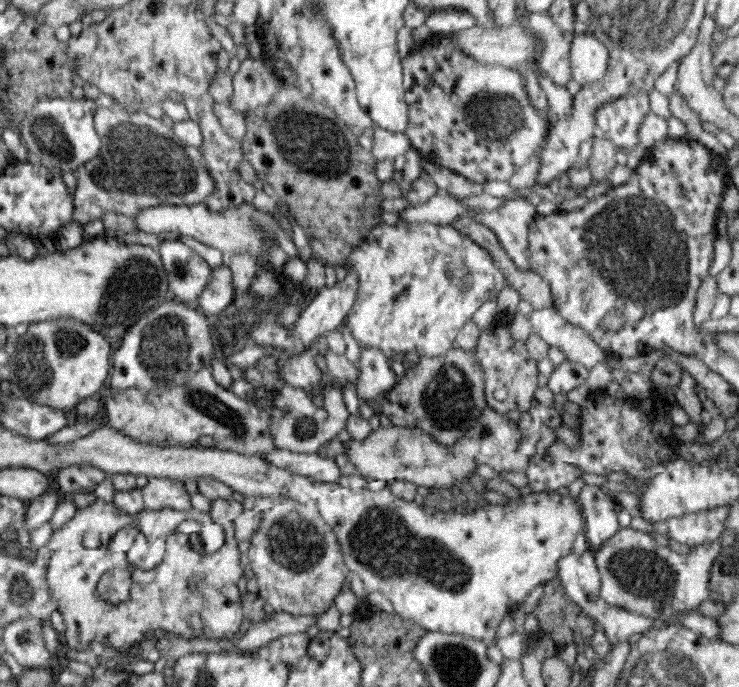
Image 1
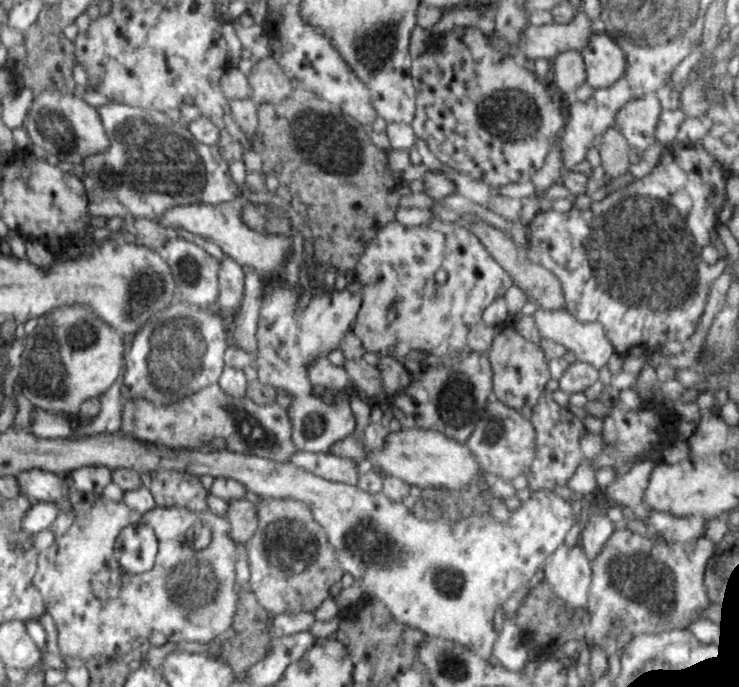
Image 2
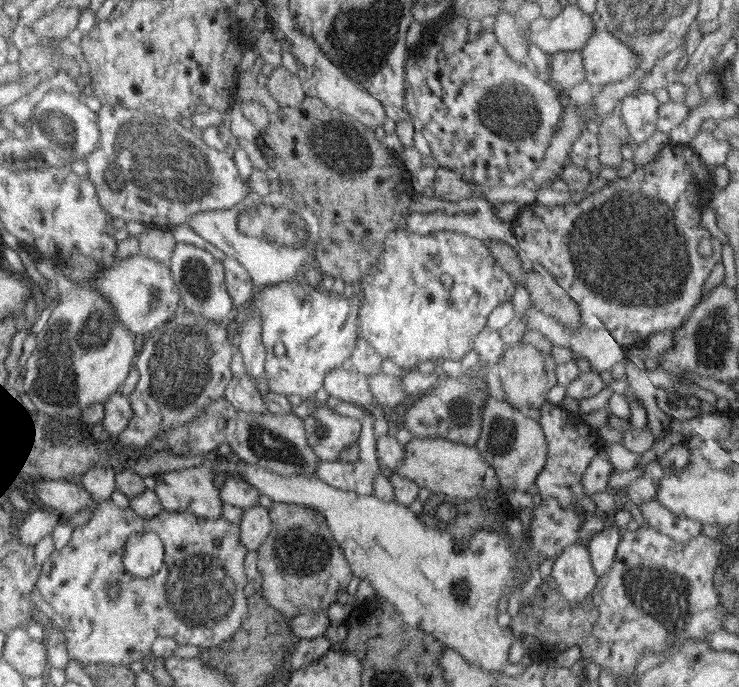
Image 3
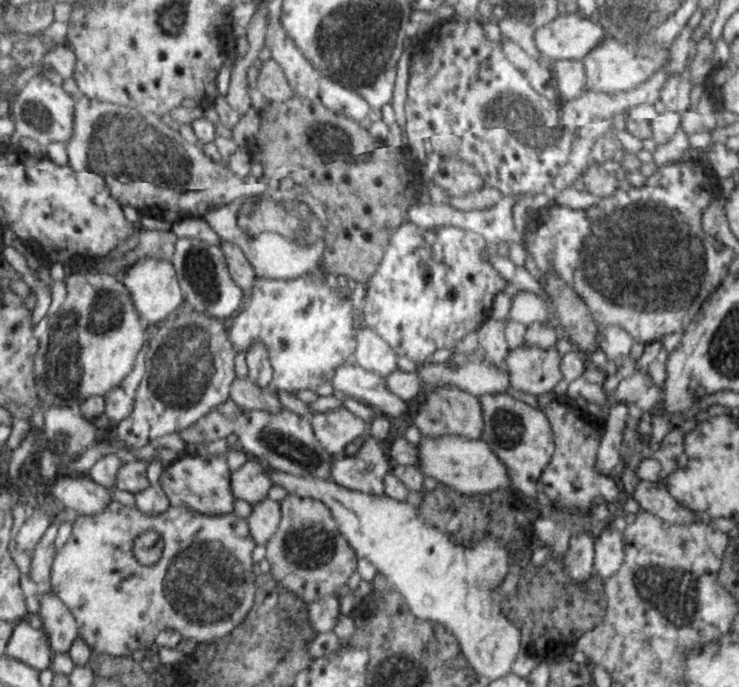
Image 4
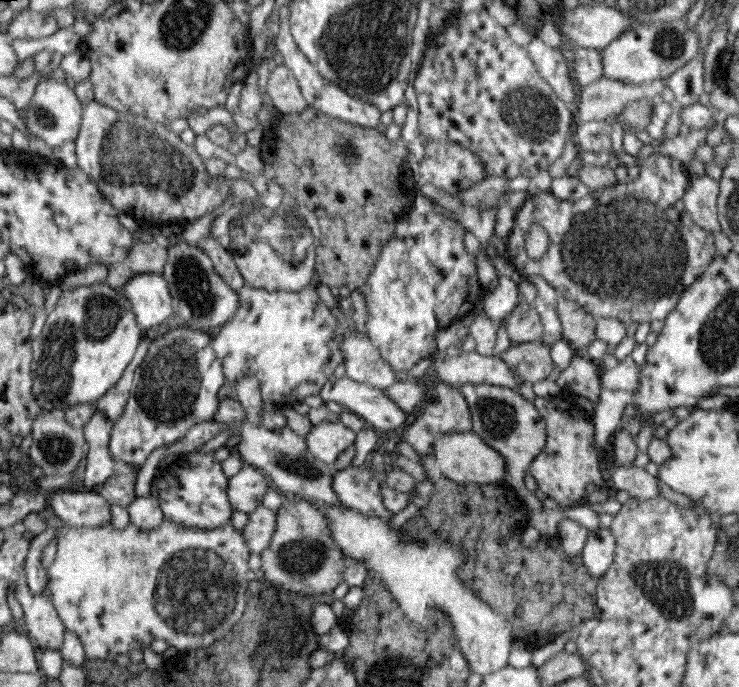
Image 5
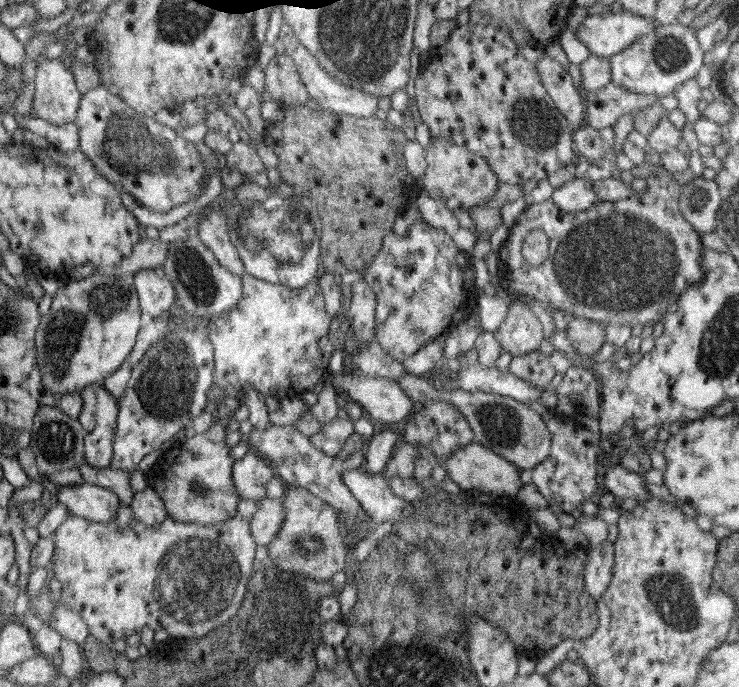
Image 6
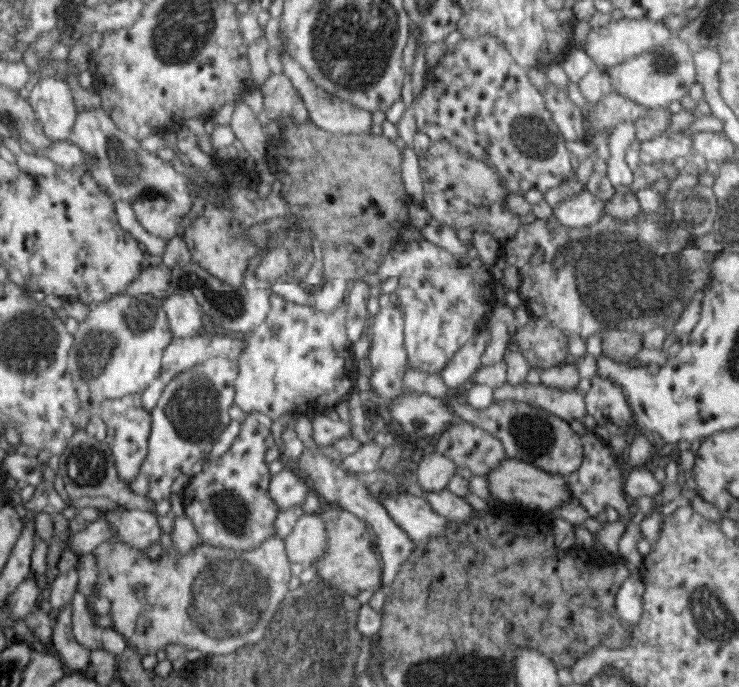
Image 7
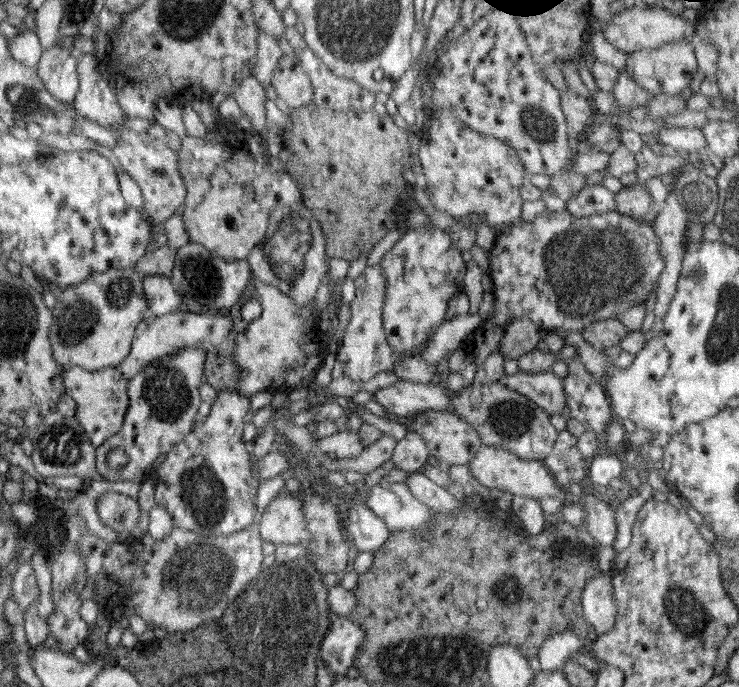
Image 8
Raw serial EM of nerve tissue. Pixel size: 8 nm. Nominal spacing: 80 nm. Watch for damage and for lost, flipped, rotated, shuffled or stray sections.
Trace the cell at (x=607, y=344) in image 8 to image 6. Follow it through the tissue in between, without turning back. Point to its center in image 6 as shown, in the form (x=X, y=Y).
(x=586, y=337)

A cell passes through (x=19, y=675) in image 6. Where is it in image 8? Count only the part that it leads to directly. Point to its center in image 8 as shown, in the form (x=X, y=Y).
(x=60, y=672)

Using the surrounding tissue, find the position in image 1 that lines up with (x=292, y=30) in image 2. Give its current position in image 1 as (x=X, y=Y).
(x=283, y=31)

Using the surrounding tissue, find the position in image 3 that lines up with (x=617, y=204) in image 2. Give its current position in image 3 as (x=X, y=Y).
(x=610, y=198)

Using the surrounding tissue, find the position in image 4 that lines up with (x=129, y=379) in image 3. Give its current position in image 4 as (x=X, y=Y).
(x=133, y=372)

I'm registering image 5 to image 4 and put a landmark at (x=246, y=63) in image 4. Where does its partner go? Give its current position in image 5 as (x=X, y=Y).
(x=257, y=72)

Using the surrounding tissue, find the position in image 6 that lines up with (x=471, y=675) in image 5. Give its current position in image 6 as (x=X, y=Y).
(x=471, y=685)

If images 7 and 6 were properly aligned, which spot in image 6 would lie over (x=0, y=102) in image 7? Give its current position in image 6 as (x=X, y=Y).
(x=4, y=76)

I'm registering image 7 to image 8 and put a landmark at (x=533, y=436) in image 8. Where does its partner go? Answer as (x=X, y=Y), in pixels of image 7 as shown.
(x=562, y=448)

